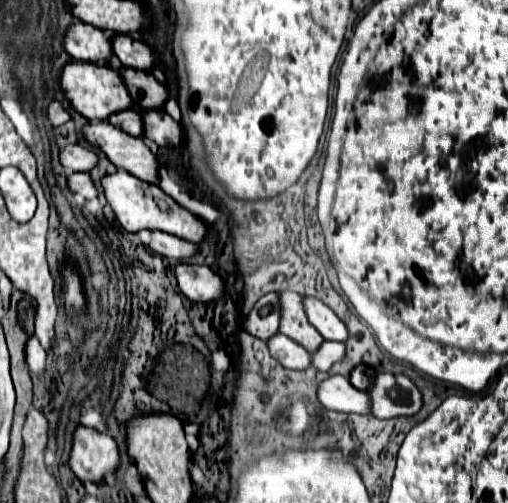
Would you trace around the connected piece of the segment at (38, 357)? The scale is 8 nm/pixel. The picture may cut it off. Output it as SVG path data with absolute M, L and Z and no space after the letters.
M30 337L30 341L26 343L26 357L28 357L30 369L44 369L40 363L44 363L46 355L42 355L42 353L44 353L44 349L36 341L36 337Z

